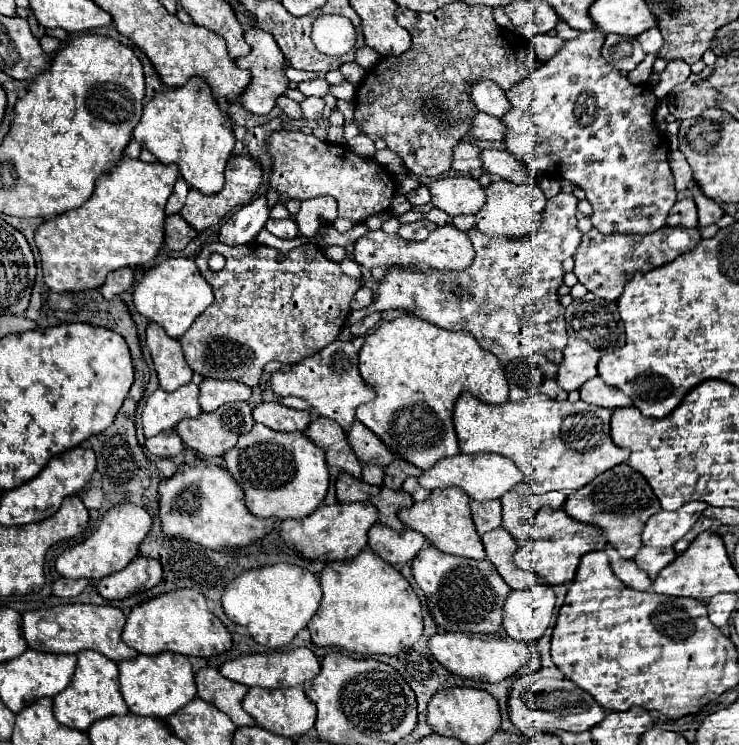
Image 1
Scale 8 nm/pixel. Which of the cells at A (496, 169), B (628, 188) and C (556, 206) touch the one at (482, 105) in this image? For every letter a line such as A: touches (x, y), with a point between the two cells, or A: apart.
A: apart
B: touches (508, 101)
C: apart

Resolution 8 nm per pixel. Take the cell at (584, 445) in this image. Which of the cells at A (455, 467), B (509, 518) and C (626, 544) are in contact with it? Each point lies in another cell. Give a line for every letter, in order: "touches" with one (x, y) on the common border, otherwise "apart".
A: touches (497, 453)
B: touches (531, 491)
C: touches (596, 476)

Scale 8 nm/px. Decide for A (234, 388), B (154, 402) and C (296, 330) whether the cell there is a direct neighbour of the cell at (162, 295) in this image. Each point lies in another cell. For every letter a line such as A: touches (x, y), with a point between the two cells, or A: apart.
A: apart
B: apart
C: touches (212, 293)

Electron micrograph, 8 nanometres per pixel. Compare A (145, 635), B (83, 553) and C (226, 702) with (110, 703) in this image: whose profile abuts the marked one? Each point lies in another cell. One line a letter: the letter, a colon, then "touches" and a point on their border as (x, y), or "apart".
A: apart
B: apart
C: apart

